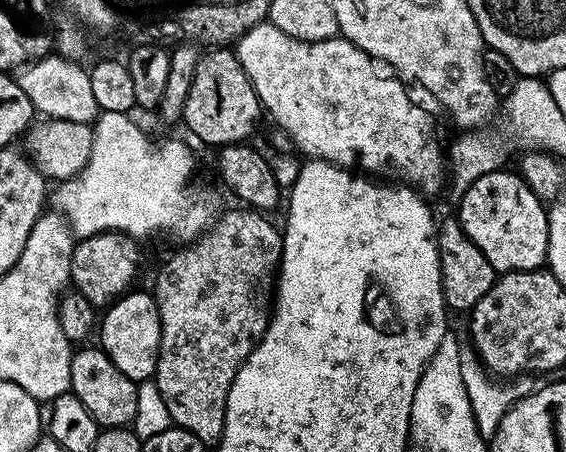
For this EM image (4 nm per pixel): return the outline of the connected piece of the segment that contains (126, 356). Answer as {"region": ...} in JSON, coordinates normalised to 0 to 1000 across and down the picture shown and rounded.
{"region":[[[231,639],[186,681],[182,697],[187,699],[177,706],[177,765],[198,808],[228,838],[270,841],[283,781],[283,692],[270,650],[263,642]]]}

